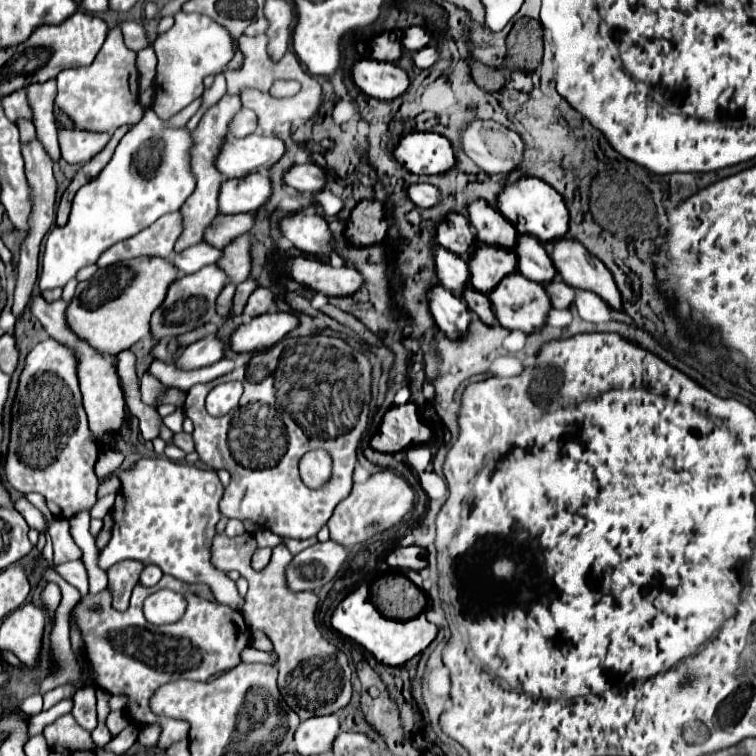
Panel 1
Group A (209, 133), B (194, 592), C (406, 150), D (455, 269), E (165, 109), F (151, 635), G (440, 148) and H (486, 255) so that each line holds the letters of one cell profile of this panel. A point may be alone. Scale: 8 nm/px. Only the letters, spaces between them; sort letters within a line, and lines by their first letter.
A
B F
C G
D
E
H

